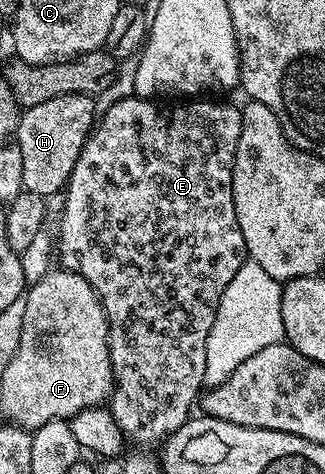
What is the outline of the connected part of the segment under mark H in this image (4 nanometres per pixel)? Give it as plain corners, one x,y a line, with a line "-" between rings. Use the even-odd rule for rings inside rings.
60,94
60,98
48,98
40,106
25,109
18,117
16,133
20,162
24,162
23,189
44,198
57,197
65,189
95,123
95,97
84,94

